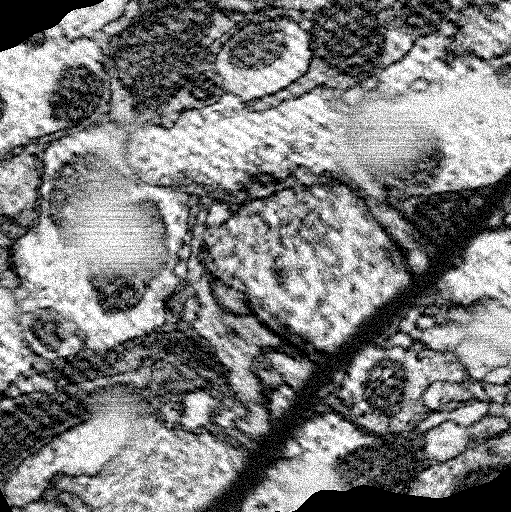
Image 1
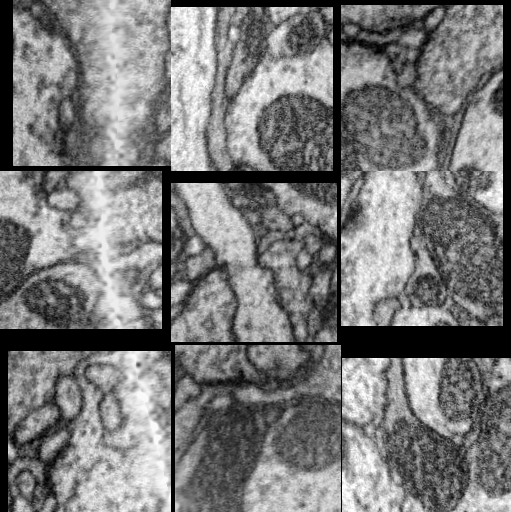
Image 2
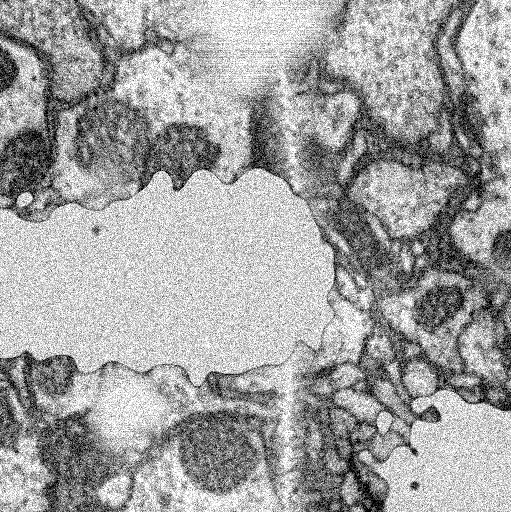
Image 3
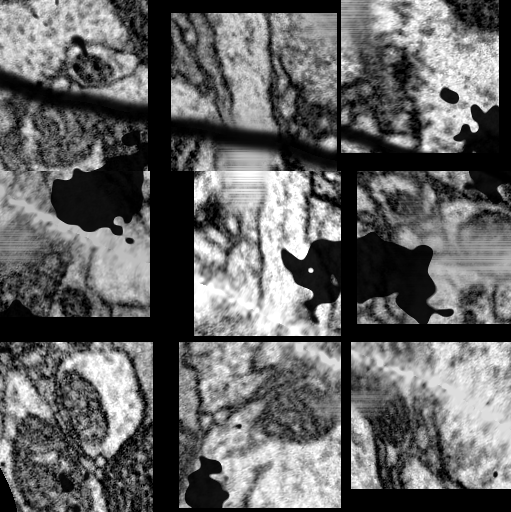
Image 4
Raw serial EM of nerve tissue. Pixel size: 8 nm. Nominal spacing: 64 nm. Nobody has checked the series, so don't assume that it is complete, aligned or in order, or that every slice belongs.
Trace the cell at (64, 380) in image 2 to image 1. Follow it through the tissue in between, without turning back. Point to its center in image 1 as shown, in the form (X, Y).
(446, 339)

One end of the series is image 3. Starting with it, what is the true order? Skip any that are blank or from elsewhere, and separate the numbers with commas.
3, 1, 2, 4

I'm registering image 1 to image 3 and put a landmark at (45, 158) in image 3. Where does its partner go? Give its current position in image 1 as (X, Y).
(77, 119)

